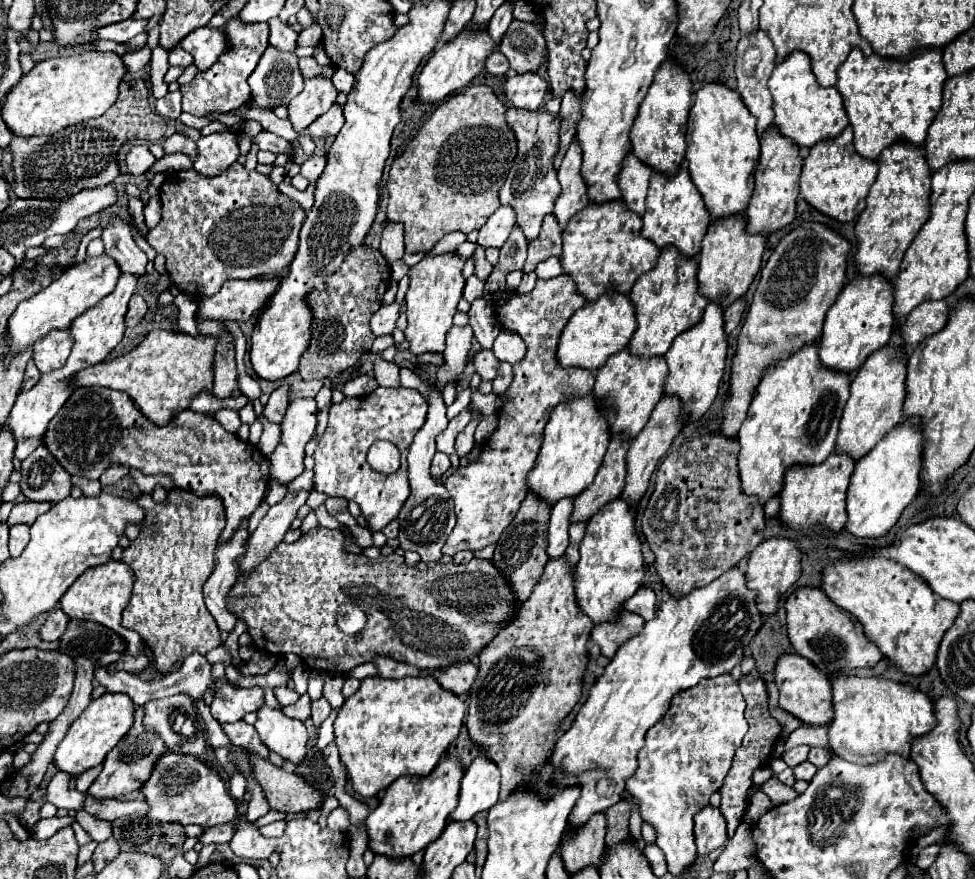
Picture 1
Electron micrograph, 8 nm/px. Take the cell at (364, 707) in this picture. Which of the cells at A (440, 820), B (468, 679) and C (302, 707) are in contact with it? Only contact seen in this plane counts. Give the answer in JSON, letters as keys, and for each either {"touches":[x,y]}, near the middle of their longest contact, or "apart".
{"A":{"touches":[413,774]},"B":{"touches":[444,687]},"C":"apart"}

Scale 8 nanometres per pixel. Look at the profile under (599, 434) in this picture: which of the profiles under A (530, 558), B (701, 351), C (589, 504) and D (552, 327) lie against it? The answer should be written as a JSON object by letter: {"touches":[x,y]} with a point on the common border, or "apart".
{"A":{"touches":[540,497]},"B":"apart","C":{"touches":[598,469]},"D":{"touches":[543,433]}}

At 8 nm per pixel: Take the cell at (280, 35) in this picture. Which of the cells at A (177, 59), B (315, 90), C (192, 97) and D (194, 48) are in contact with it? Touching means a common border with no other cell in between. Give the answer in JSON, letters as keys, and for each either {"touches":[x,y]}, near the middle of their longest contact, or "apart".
{"A":"apart","B":"apart","C":{"touches":[268,33]},"D":"apart"}

